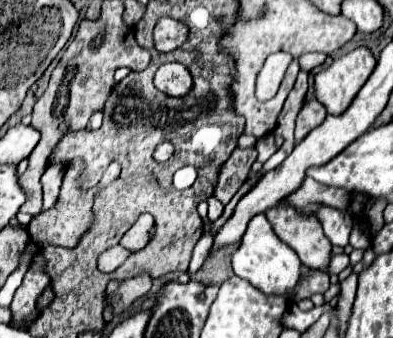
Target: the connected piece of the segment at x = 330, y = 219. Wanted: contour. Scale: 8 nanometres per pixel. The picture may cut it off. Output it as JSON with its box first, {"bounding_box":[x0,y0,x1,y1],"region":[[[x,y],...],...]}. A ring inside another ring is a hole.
{"bounding_box":[317,204,353,248],"region":[[[319,204],[317,206],[317,218],[327,234],[327,238],[335,244],[345,248],[349,244],[349,234],[351,234],[351,226],[353,220],[349,216],[349,212],[341,212],[337,208],[331,208],[327,204]]]}

